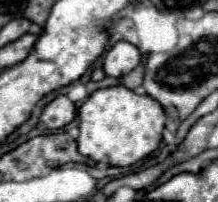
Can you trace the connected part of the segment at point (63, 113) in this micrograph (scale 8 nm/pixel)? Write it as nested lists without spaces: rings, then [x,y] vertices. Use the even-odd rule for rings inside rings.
[[[56,96],[52,102],[48,102],[40,114],[40,122],[48,130],[58,130],[70,124],[76,116],[76,106],[66,96]]]

